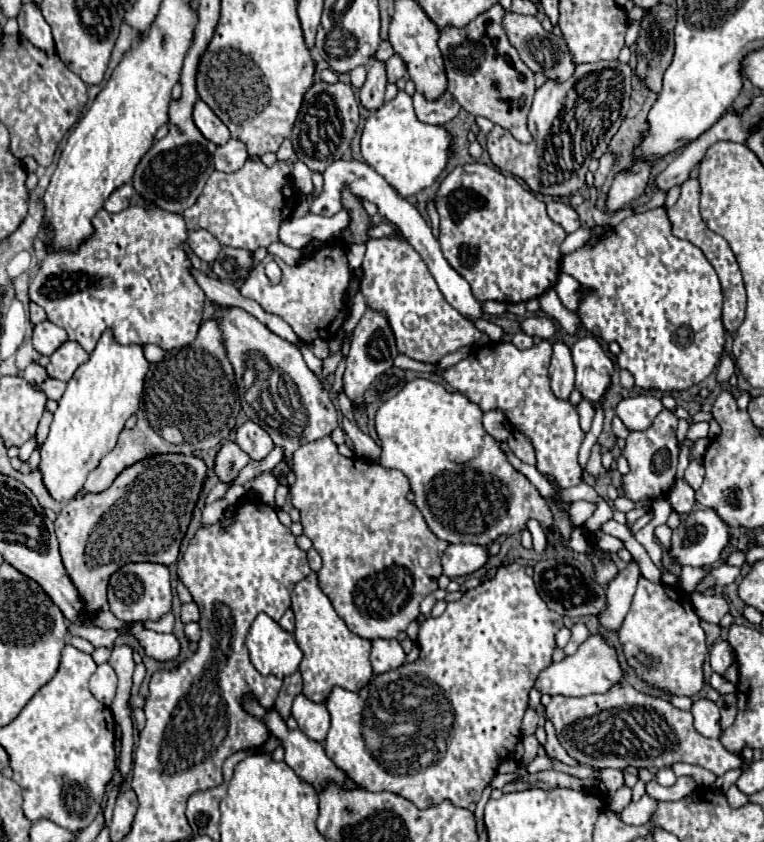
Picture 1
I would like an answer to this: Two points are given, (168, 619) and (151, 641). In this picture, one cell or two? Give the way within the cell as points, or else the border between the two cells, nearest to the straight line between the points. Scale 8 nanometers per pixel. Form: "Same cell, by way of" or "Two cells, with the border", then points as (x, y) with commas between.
Two cells, with the border (140, 623), (143, 627), (146, 627), (148, 630), (153, 630), (154, 632), (172, 633)

